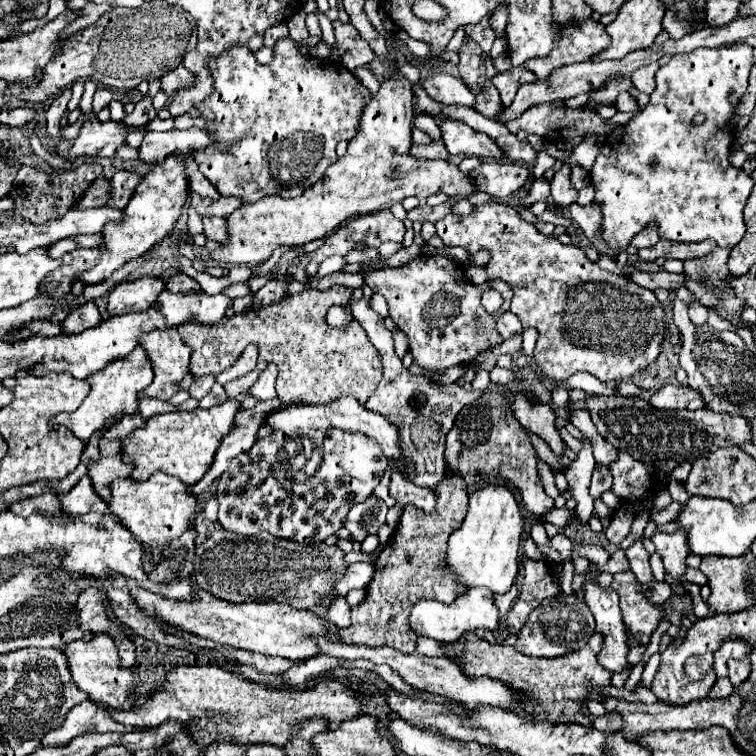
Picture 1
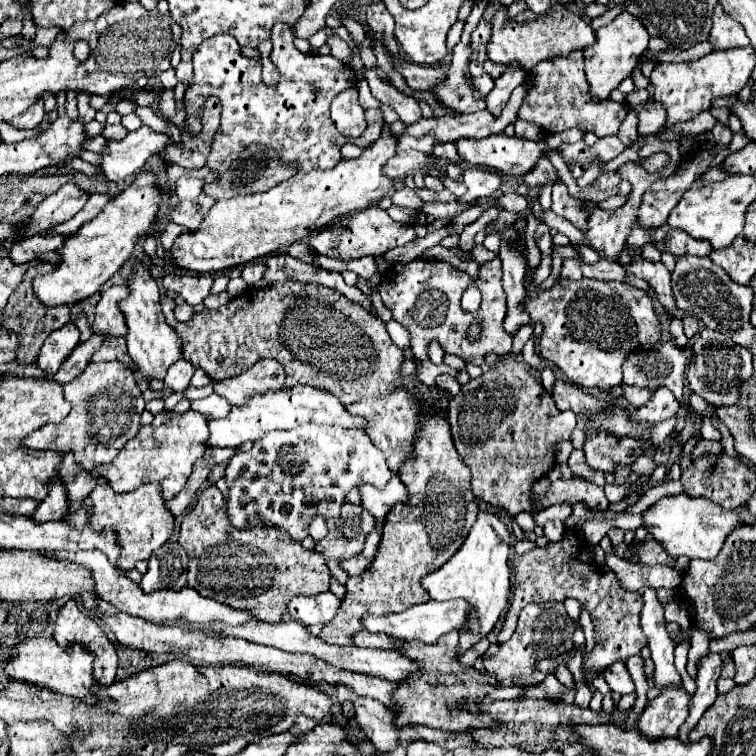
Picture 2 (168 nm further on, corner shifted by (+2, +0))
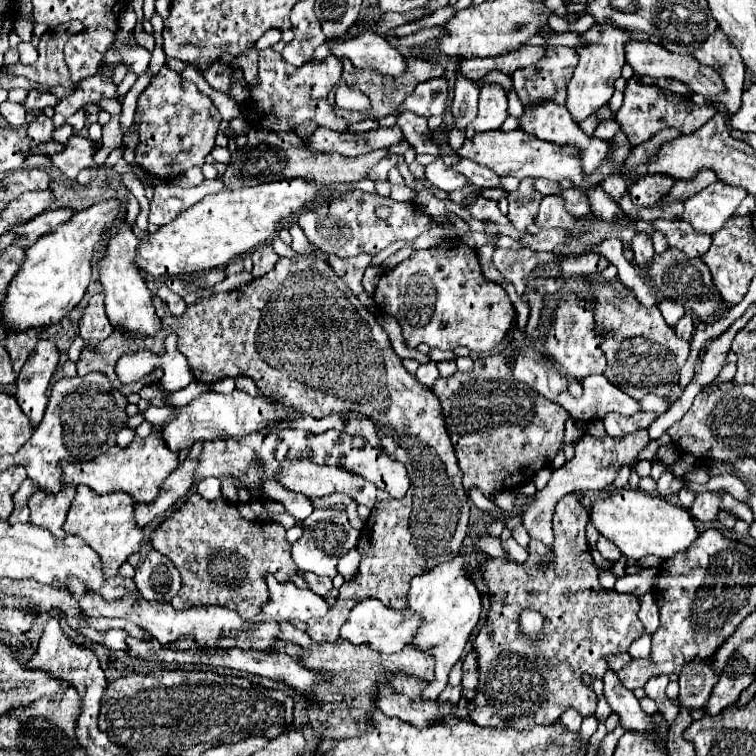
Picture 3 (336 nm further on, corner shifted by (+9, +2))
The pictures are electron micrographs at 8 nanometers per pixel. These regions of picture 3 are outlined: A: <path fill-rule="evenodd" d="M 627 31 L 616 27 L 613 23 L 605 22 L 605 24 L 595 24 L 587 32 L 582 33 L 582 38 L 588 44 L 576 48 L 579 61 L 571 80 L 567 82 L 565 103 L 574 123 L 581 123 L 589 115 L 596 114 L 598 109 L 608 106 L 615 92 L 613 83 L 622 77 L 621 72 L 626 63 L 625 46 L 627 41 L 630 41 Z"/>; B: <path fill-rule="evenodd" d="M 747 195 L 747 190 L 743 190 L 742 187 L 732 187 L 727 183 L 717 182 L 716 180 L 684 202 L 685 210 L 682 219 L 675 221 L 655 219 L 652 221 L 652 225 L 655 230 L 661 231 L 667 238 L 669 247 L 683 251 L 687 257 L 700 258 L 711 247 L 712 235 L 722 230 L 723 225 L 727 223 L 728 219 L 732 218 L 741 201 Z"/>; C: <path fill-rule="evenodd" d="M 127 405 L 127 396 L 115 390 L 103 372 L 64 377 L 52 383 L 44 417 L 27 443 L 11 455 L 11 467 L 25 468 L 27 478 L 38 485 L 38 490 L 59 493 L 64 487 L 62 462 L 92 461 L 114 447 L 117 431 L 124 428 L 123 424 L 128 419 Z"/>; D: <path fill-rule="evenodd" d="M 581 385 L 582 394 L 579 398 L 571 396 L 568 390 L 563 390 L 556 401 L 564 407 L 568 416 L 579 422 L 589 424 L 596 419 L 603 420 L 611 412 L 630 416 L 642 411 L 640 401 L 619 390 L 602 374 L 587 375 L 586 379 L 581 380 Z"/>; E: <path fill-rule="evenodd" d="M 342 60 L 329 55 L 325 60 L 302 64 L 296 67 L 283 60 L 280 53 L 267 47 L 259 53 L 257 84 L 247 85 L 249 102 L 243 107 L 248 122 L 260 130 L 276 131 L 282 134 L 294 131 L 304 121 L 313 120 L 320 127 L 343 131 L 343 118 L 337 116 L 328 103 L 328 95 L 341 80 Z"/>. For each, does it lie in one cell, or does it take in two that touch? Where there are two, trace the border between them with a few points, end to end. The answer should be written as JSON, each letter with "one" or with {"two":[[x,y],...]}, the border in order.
{"A":"one","B":{"two":[[681,219],[686,220],[699,233],[711,235]]},"C":"one","D":"one","E":"one"}

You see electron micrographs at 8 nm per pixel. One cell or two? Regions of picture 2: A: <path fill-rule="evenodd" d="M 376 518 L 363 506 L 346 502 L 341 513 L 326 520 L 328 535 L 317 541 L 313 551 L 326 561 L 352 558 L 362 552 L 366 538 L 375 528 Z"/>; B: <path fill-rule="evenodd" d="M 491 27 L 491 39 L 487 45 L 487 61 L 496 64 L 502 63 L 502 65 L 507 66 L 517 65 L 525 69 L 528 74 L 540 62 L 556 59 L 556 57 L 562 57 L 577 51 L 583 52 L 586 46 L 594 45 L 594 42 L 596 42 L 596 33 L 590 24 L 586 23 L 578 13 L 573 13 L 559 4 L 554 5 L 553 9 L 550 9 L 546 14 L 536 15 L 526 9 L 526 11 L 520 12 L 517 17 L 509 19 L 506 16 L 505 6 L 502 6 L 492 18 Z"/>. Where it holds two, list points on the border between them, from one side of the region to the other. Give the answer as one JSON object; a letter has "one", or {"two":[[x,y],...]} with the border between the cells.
{"A":"one","B":"one"}

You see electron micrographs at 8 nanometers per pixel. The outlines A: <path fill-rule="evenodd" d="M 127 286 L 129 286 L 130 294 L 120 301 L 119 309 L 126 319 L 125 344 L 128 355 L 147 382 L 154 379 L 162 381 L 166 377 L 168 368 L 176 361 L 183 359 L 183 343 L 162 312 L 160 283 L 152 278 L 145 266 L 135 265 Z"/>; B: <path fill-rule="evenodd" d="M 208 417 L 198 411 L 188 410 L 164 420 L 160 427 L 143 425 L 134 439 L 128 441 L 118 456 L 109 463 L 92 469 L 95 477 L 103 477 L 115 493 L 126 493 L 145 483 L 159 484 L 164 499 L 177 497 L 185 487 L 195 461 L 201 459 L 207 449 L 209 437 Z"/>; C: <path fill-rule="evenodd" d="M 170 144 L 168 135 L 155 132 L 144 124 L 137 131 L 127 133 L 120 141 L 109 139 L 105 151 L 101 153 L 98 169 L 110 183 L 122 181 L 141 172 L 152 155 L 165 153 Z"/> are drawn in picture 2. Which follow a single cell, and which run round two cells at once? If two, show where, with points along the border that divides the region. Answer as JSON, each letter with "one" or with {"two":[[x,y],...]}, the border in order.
{"A":"one","B":"one","C":"one"}

